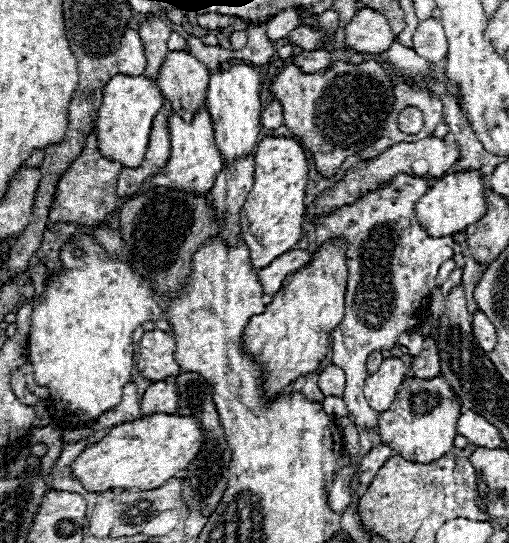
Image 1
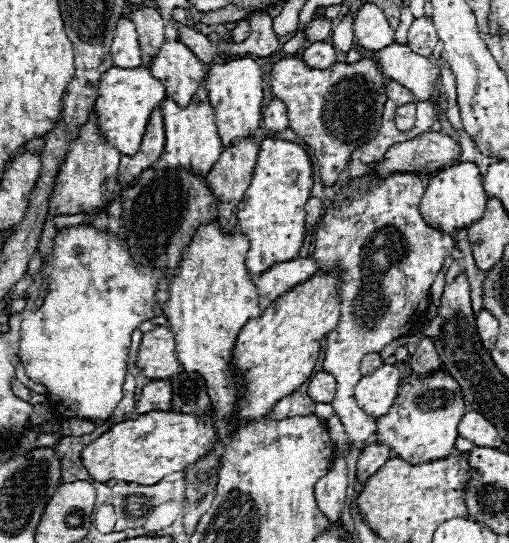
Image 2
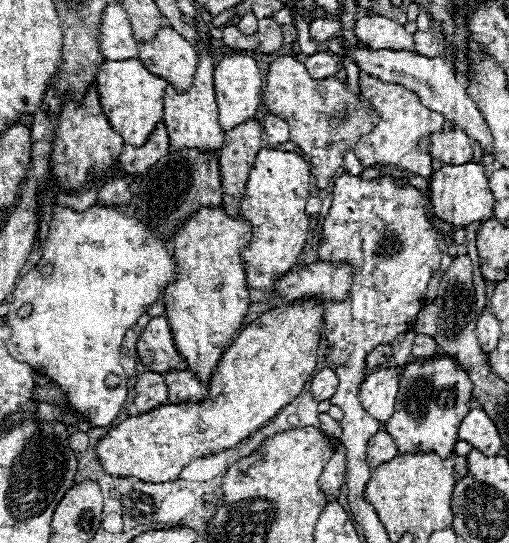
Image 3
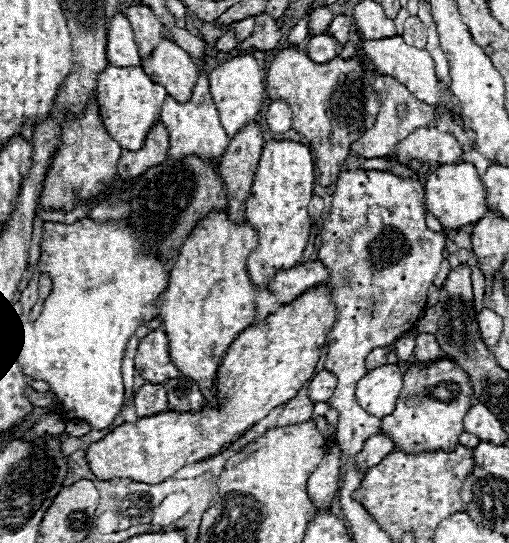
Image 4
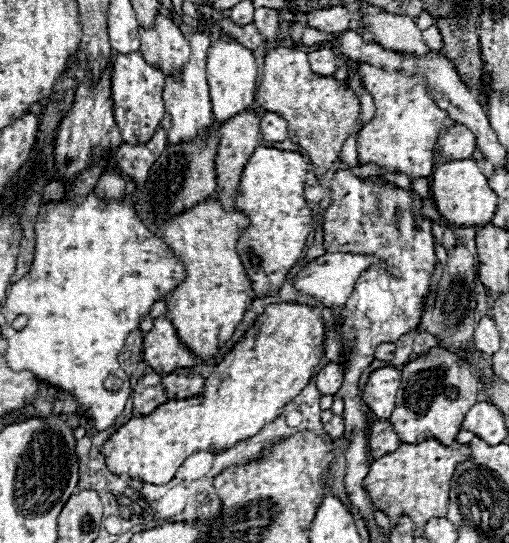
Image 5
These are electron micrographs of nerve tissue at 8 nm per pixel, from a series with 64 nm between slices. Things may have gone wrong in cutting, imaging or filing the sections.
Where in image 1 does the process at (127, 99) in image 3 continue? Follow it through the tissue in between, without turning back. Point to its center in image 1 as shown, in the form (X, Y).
(130, 104)

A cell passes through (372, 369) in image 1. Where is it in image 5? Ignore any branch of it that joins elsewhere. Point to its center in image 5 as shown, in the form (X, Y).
(386, 351)

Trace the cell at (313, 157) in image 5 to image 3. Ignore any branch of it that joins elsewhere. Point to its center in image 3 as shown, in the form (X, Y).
(325, 120)

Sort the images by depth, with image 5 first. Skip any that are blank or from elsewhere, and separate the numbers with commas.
5, 3, 4, 2, 1

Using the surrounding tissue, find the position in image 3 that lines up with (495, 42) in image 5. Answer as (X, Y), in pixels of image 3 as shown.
(493, 47)

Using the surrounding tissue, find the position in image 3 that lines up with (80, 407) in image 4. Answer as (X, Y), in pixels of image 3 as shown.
(80, 401)

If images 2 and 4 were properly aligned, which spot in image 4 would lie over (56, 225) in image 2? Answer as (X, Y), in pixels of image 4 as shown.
(50, 226)

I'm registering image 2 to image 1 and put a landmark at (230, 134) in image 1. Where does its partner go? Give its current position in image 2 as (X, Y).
(228, 128)

